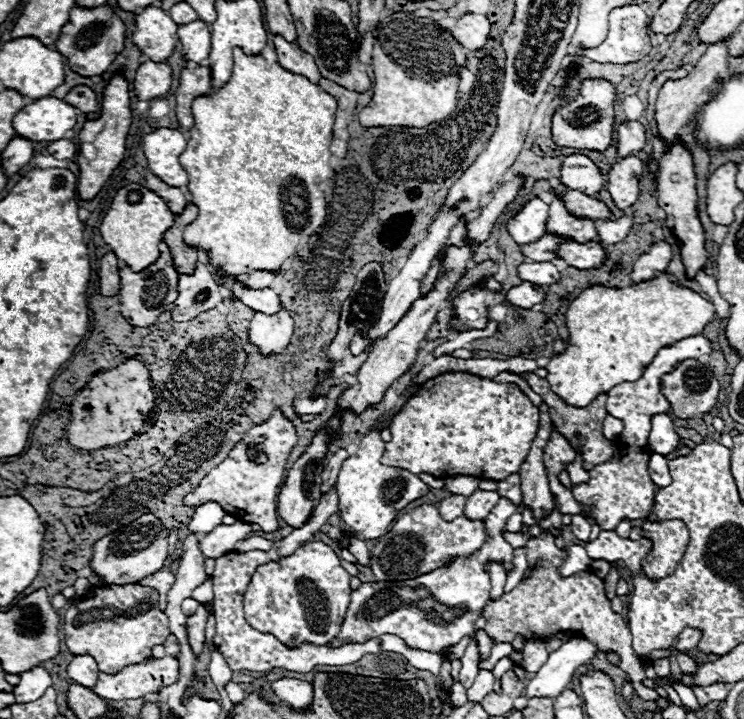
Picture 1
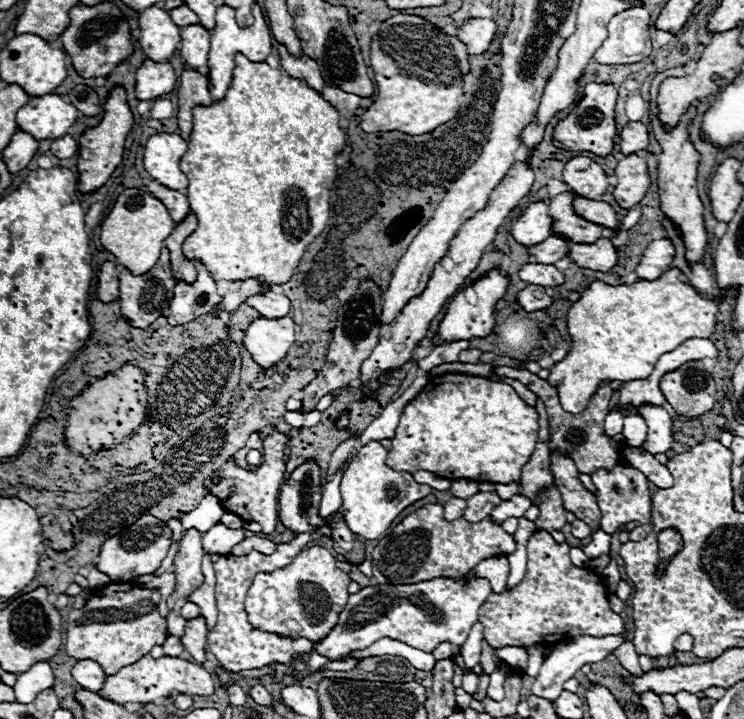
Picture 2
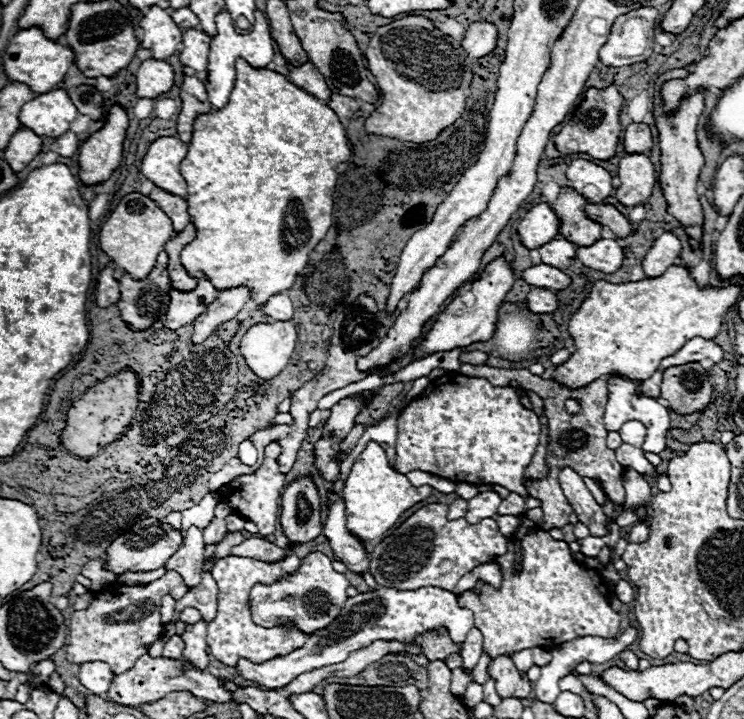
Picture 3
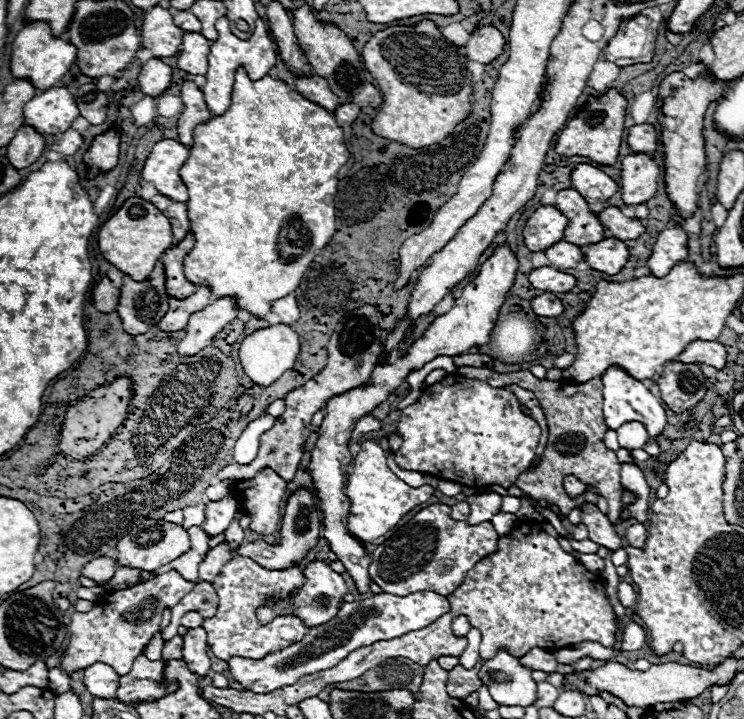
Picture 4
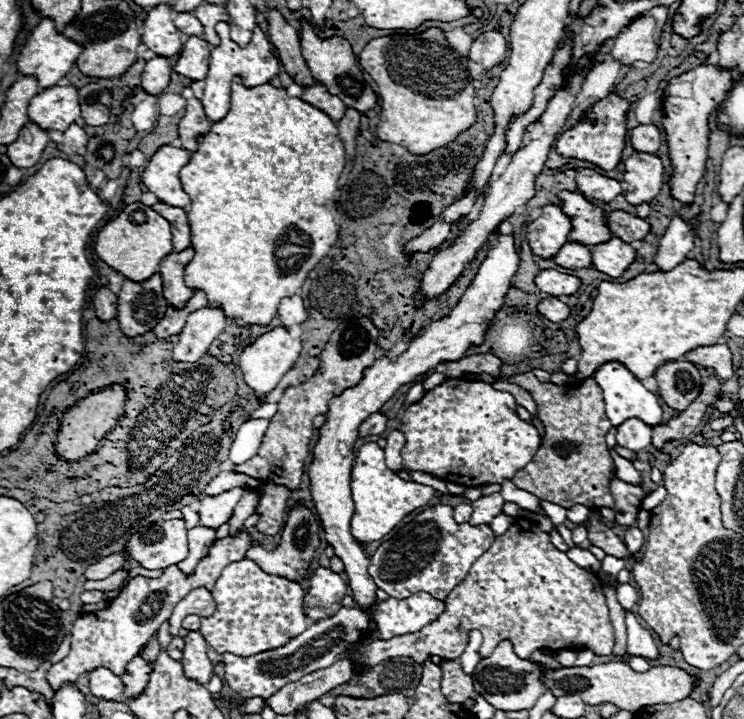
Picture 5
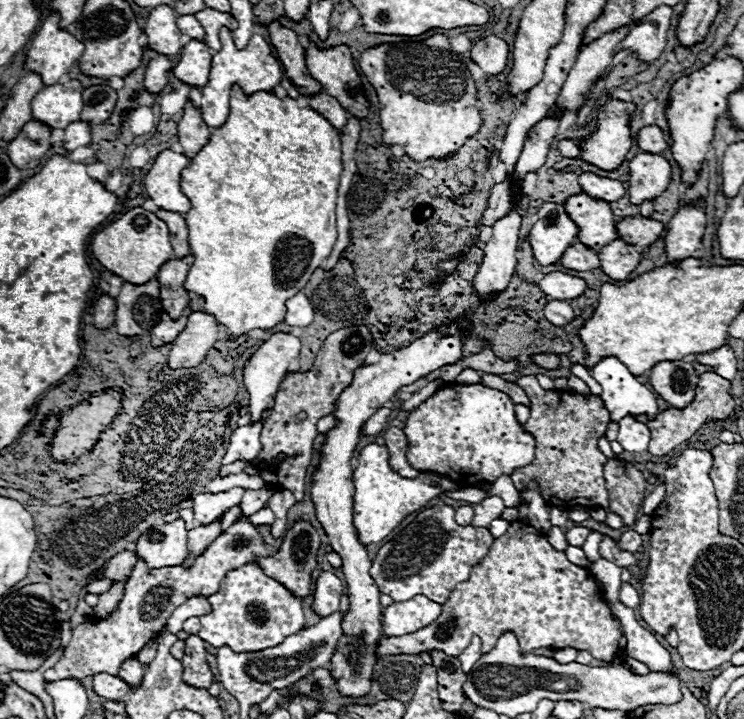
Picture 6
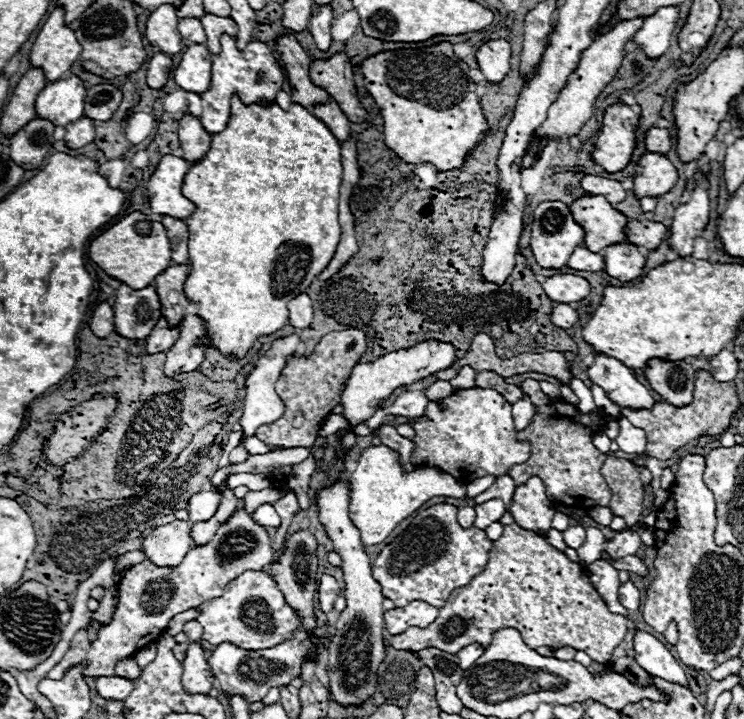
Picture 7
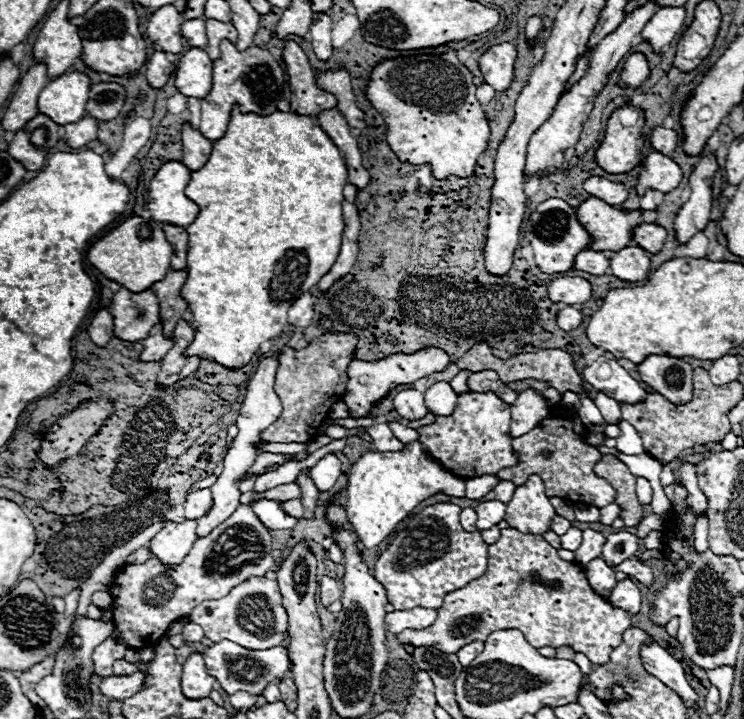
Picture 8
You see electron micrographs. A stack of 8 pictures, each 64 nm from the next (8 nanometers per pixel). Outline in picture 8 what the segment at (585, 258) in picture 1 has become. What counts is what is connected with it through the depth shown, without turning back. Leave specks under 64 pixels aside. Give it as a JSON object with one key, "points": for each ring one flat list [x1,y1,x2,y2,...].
{"points":[[626,246,618,252,606,252,606,258,610,260,612,276,616,276,618,280,640,282,648,278,650,258,638,246]]}

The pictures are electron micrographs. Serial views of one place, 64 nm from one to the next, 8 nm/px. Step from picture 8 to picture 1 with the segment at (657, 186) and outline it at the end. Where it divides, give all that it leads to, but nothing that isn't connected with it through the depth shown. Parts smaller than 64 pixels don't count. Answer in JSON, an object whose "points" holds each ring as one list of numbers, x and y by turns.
{"points":[[626,156,624,160,612,164,608,172,608,192,620,210,636,202,640,194,638,182,640,182,642,170,644,170,644,162,636,156]]}

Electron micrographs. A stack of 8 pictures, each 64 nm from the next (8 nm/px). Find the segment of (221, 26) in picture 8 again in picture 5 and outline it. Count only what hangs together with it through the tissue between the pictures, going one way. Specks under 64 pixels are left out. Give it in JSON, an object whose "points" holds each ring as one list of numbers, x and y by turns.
{"points":[[200,4,196,10,194,10,194,16,198,16,198,20,202,22,204,26,204,40,210,40,212,46,218,46,220,40,218,40,218,34,214,30,214,26,218,24,218,20,226,20,228,22,228,12,224,6,216,6,216,4]]}

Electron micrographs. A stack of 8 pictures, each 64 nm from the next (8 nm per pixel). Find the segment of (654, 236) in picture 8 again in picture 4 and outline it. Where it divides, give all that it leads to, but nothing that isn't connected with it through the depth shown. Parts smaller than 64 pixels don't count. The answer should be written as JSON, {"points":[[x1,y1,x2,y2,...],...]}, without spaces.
{"points":[[610,206,604,208,602,212,596,212,598,220,608,226,608,230,618,238,618,240,634,240,640,234,644,234,644,224,634,218,626,218,618,208]]}

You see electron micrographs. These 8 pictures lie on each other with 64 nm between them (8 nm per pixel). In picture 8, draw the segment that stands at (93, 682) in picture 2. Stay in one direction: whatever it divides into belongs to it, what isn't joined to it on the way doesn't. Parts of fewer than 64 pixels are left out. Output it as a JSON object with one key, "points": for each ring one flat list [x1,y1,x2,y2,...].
{"points":[[136,672,130,676,106,676,100,682,100,692,110,700,124,700,134,696,142,688,144,672]]}

